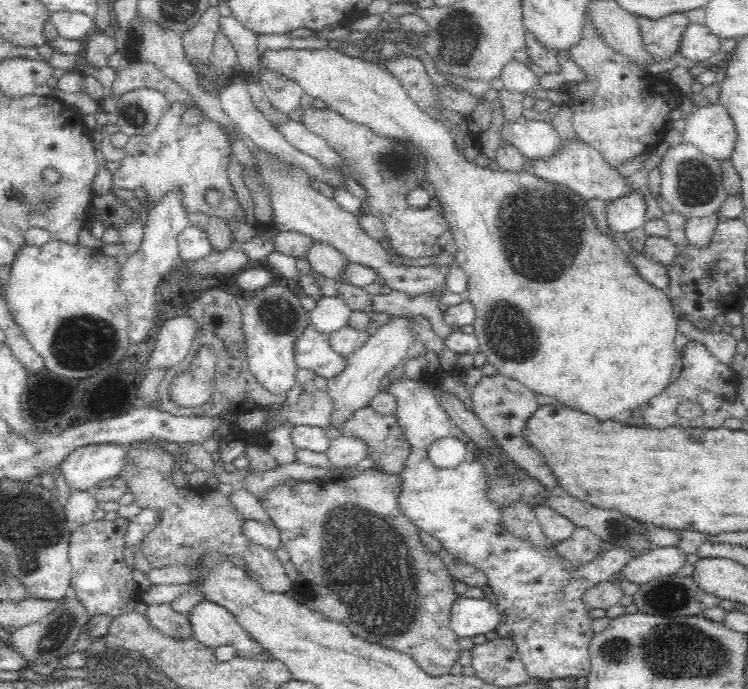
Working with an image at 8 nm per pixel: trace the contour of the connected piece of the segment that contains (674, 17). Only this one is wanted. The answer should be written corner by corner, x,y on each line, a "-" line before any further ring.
684,13
667,14
652,21
637,17
642,49
650,62
664,62
681,52
682,38
691,23

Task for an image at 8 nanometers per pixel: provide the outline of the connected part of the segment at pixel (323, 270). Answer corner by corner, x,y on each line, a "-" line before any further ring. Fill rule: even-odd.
311,240
311,244
307,247
305,258
308,259
313,270
328,279
335,280
338,280
339,274
337,273
346,262
338,250
316,240

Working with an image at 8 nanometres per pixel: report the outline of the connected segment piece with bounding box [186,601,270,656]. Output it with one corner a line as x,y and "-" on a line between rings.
212,601
198,602
186,615
192,636
204,646
215,649
222,644
231,644
237,648
238,656
270,655
248,638
228,610

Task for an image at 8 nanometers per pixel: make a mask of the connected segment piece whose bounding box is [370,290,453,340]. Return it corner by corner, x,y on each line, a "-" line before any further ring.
392,290
390,294
372,294
370,296
370,310
376,313
387,313
393,317
399,315
426,315
430,317
433,329
440,338
448,338
452,329
442,321
441,312
437,308
439,300
428,298
411,298
401,292

